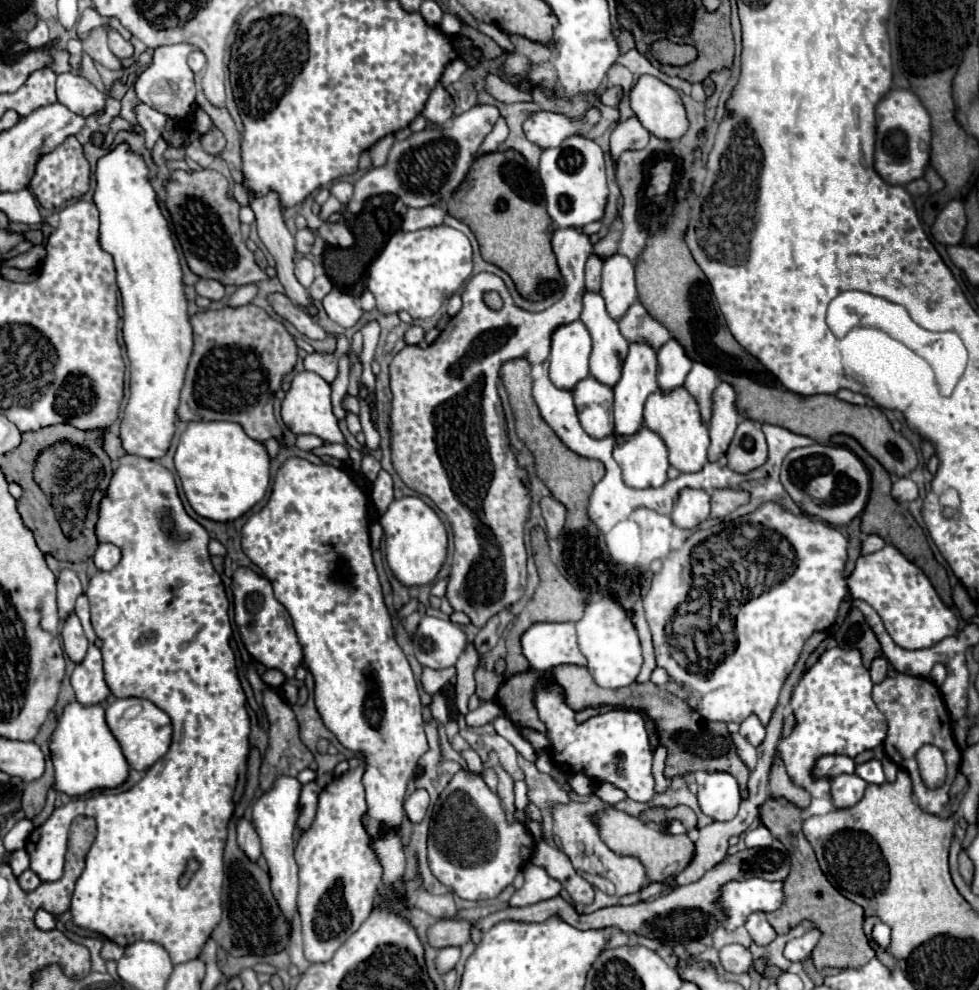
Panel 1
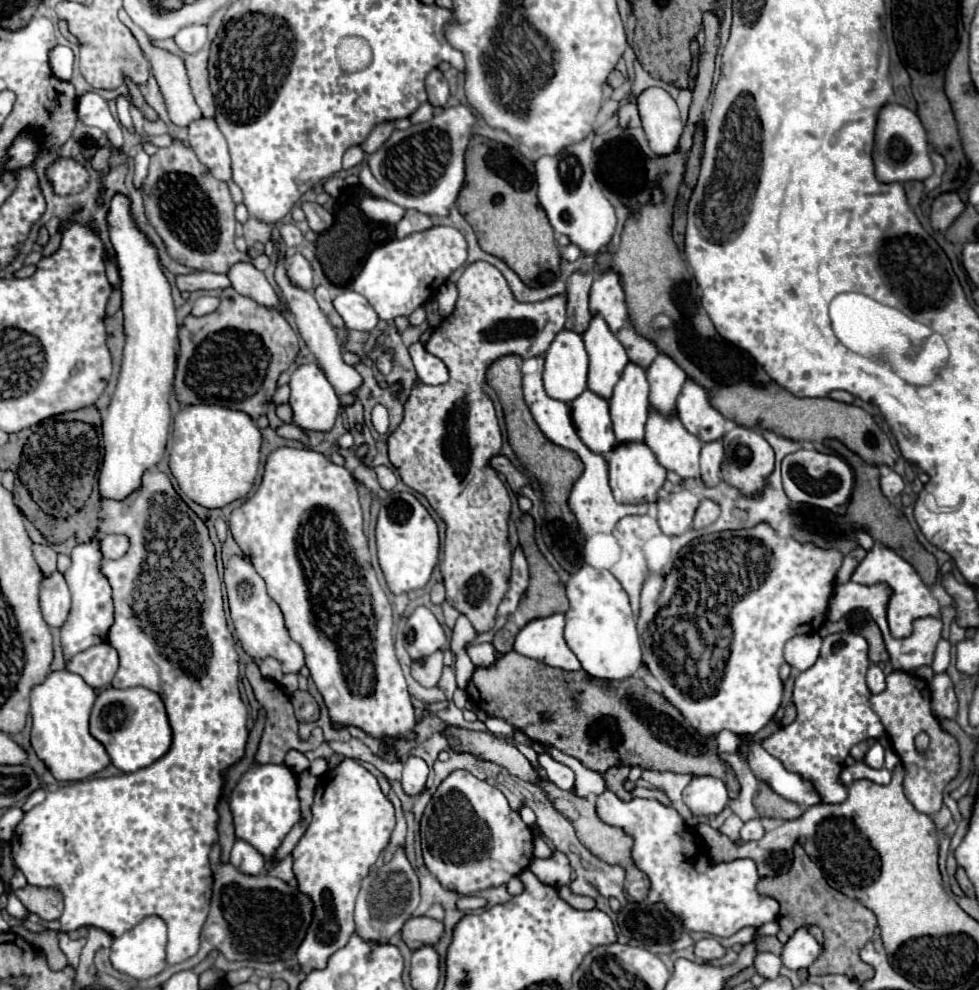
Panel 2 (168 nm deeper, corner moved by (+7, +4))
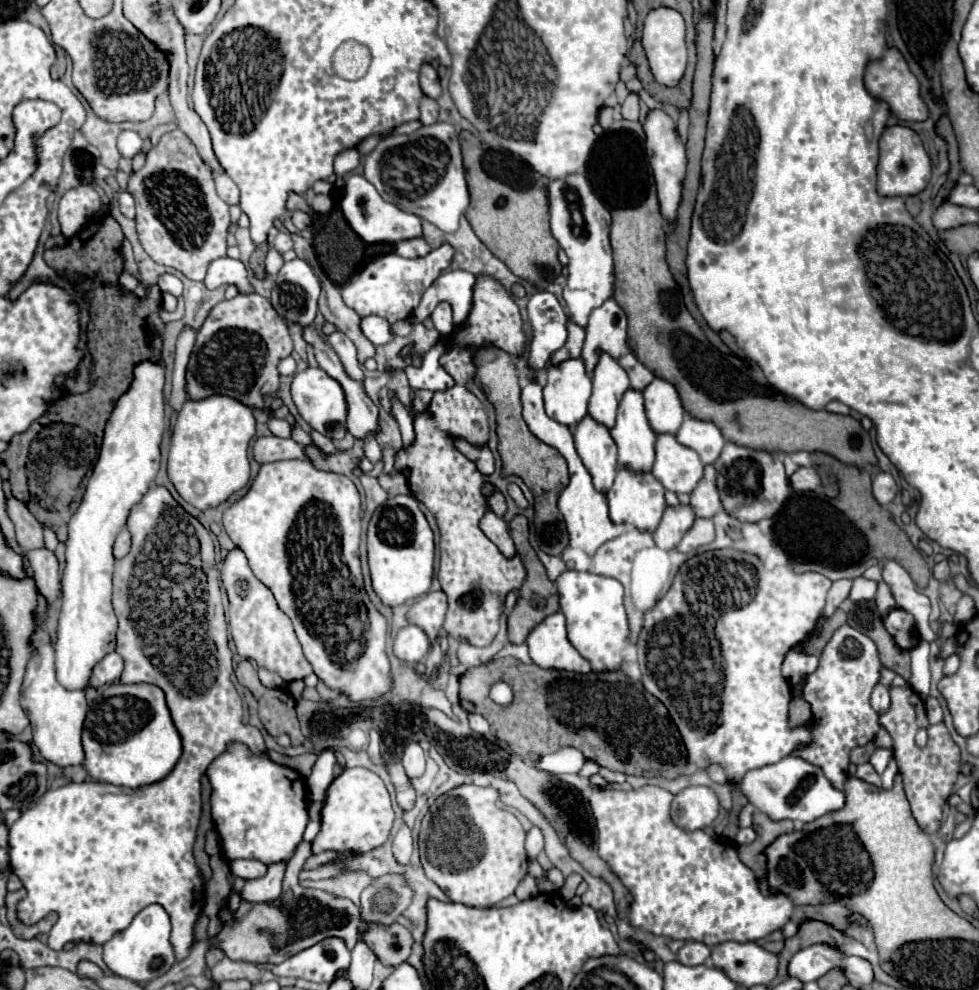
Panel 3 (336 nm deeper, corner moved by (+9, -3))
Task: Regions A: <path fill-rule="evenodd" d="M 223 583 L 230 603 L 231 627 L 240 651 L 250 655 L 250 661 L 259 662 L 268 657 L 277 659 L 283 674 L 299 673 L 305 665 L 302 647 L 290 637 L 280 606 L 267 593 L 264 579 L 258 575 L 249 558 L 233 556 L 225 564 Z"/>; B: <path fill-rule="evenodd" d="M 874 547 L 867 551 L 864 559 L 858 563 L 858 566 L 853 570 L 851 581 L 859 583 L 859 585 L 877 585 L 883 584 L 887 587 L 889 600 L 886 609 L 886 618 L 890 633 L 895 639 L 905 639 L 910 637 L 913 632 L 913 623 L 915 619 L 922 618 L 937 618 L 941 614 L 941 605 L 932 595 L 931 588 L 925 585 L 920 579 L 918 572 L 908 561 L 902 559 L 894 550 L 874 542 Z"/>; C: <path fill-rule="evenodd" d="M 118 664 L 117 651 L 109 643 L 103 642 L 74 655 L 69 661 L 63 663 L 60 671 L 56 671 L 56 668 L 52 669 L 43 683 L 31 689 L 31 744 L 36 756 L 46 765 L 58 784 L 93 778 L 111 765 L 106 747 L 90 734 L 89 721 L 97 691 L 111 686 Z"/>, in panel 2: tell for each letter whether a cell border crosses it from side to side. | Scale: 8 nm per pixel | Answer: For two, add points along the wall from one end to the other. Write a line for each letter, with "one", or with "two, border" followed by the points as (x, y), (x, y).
A: one
B: one
C: two, border (63, 667), (76, 673), (96, 691)

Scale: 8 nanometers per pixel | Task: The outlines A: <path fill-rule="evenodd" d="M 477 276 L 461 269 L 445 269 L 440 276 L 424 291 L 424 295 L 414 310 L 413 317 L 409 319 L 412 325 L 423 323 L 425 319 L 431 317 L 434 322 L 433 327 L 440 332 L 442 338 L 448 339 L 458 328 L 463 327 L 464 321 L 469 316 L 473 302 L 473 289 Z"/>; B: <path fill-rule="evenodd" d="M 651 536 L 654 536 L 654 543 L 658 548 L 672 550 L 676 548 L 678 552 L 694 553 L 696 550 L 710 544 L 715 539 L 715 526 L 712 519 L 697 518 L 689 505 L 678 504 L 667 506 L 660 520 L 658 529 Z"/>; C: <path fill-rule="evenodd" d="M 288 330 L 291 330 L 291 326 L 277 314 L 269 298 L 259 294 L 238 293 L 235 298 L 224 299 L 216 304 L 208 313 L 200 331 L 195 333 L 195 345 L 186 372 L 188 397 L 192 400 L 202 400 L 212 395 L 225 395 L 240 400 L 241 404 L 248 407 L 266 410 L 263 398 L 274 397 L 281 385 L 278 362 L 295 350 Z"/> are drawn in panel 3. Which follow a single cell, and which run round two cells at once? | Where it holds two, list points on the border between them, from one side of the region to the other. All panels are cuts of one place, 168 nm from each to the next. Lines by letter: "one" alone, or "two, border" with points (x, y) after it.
A: two, border (431, 316), (435, 306), (441, 300), (446, 301), (451, 307), (456, 328)
B: two, border (697, 518), (684, 533), (676, 547)
C: one

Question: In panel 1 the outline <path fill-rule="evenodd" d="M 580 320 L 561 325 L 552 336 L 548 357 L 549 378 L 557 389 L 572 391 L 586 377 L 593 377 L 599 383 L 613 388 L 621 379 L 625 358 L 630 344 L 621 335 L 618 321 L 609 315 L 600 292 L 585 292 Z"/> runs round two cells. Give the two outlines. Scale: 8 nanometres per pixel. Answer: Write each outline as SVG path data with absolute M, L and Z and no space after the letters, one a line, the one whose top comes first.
M585 292L583 299L583 309L581 310L580 320L587 327L589 336L592 339L592 352L590 355L590 376L599 383L613 388L621 379L621 372L625 358L629 353L630 344L625 337L621 335L618 327L618 321L612 319L609 315L605 301L600 292Z
M581 320L558 327L548 357L549 378L557 389L572 391L590 376L592 339Z

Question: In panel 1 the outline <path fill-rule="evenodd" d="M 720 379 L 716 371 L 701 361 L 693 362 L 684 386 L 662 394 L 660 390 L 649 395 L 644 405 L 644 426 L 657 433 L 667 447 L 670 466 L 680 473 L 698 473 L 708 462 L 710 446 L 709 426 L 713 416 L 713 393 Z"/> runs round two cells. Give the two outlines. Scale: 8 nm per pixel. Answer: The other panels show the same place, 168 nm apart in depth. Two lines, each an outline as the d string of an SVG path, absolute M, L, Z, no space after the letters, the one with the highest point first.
M701 361L693 362L684 382L684 389L697 401L703 424L708 427L713 416L713 393L719 382L716 371Z
M684 386L673 390L672 393L662 394L658 390L649 395L644 405L644 426L663 439L670 466L680 473L698 473L707 464L709 427L703 424L697 401Z

